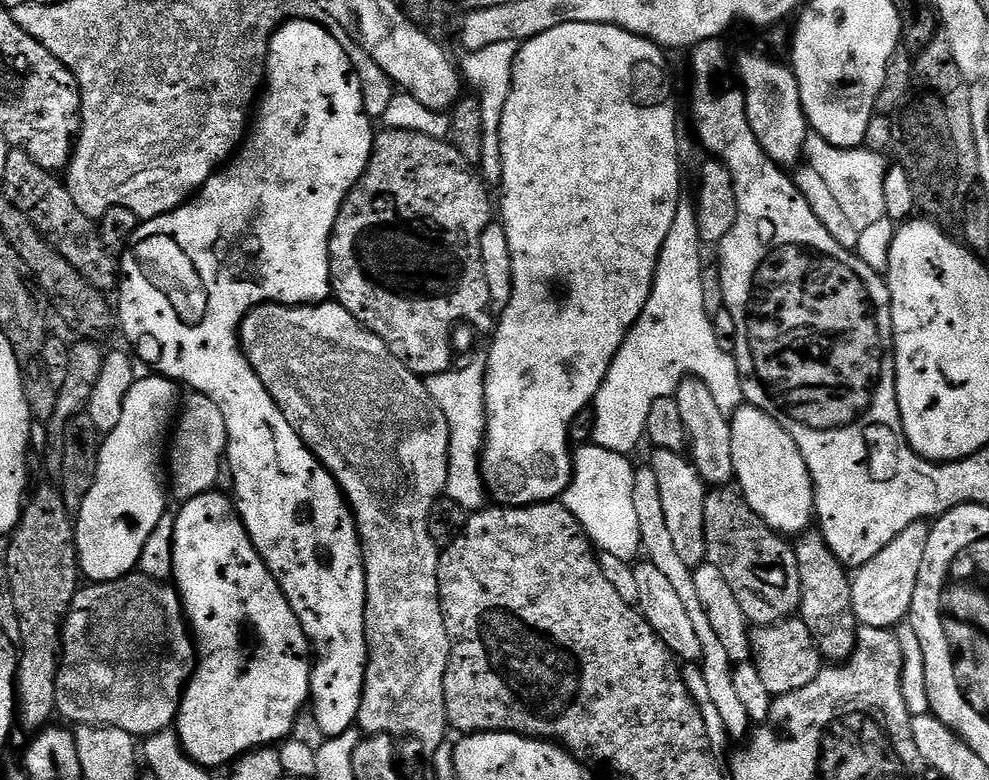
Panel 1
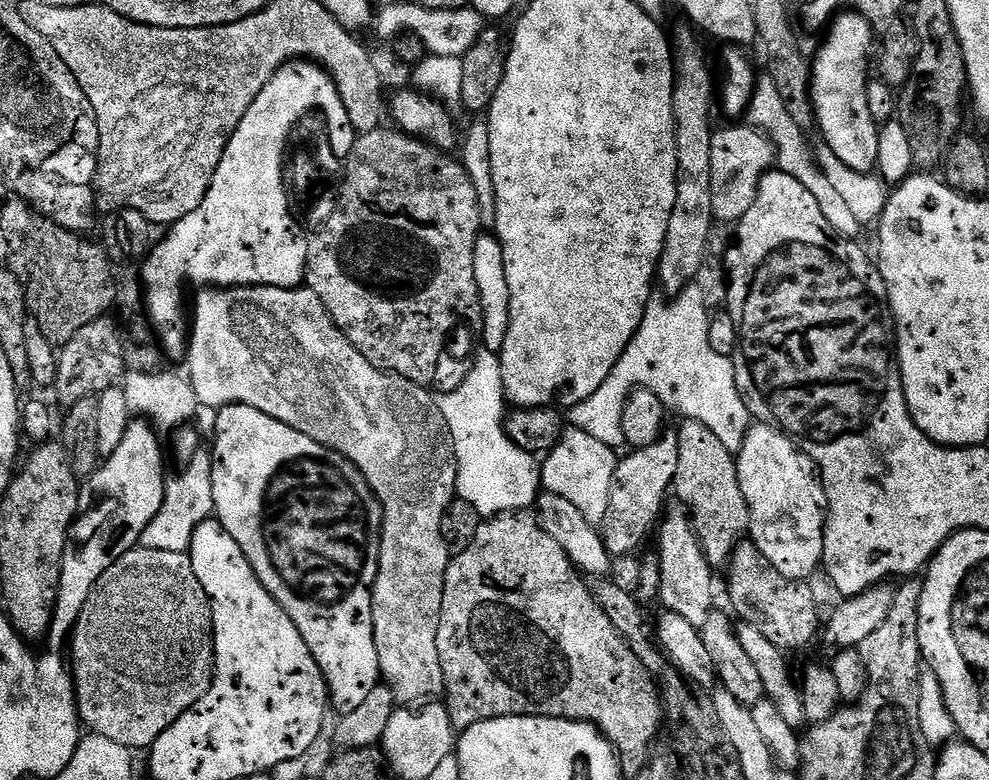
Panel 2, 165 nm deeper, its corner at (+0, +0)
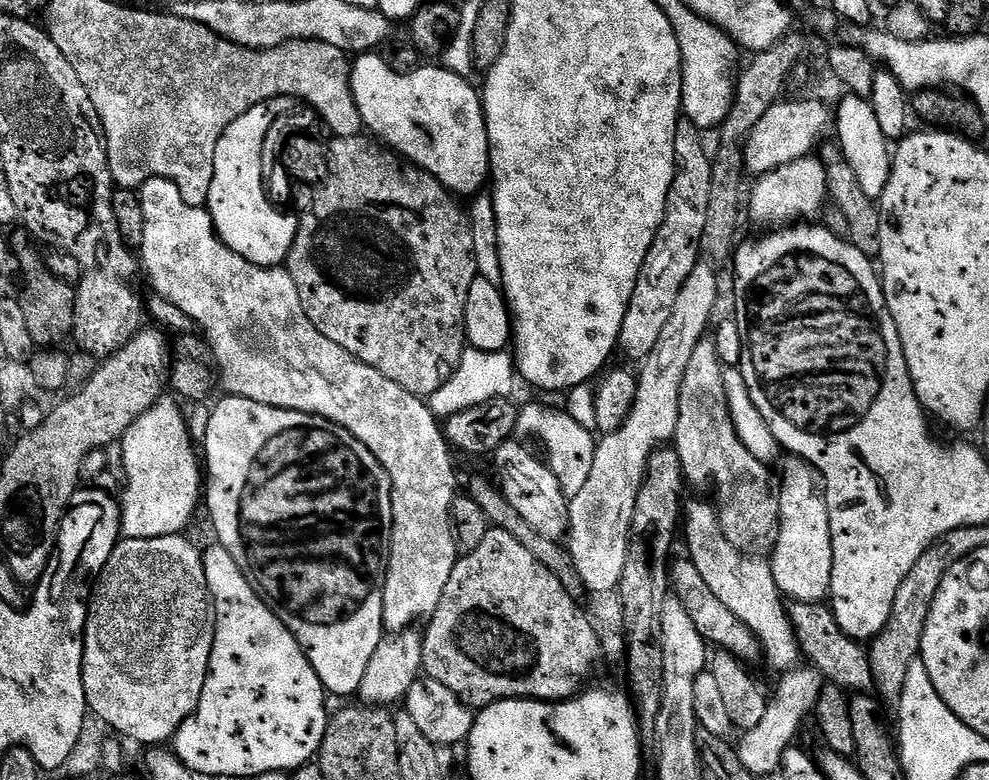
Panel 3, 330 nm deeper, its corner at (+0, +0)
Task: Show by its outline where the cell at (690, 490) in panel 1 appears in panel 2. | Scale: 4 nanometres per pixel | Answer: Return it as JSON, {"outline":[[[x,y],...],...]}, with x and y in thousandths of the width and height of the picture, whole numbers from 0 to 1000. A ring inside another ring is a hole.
{"outline":[[[679,644],[670,653],[669,665],[666,668],[667,677],[667,762],[666,773],[671,773],[670,778],[681,787],[690,787],[694,797],[698,797],[703,805],[711,805],[714,792],[722,783],[720,774],[720,737],[722,729],[716,722],[714,710],[710,705],[708,692],[704,688],[704,678],[700,676],[700,663],[695,651],[687,644]]]}

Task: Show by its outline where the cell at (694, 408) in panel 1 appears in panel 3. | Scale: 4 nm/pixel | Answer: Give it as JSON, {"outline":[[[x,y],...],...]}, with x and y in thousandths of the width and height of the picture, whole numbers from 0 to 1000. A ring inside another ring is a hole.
{"outline":[[[704,641],[695,647],[690,667],[690,687],[696,691],[695,717],[706,726],[710,741],[718,750],[718,756],[722,756],[724,765],[746,792],[750,792],[754,803],[758,803],[766,818],[771,842],[786,856],[786,863],[797,862],[810,850],[811,837],[790,756],[783,746],[780,722],[741,700],[730,679],[727,655],[717,646]]]}

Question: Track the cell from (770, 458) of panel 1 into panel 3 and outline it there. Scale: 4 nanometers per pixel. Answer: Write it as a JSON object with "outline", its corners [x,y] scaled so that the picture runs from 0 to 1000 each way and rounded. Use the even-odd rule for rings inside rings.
{"outline":[[[811,588],[795,590],[792,591],[793,606],[787,610],[789,688],[779,709],[781,735],[783,746],[798,771],[824,774],[832,771],[841,758],[843,705],[837,645],[829,606]]]}

